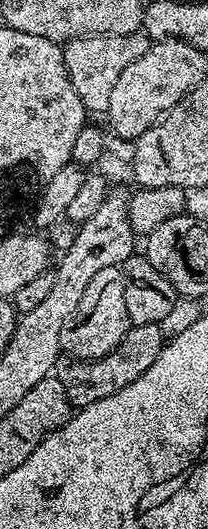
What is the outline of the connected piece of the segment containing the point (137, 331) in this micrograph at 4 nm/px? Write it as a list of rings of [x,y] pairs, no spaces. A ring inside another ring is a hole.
[[[160,324],[128,326],[125,337],[105,357],[100,359],[72,359],[60,357],[55,363],[54,378],[65,385],[65,393],[69,397],[72,408],[88,407],[93,401],[101,401],[101,397],[113,397],[113,393],[121,393],[125,385],[133,385],[153,361],[161,353],[165,336]]]

